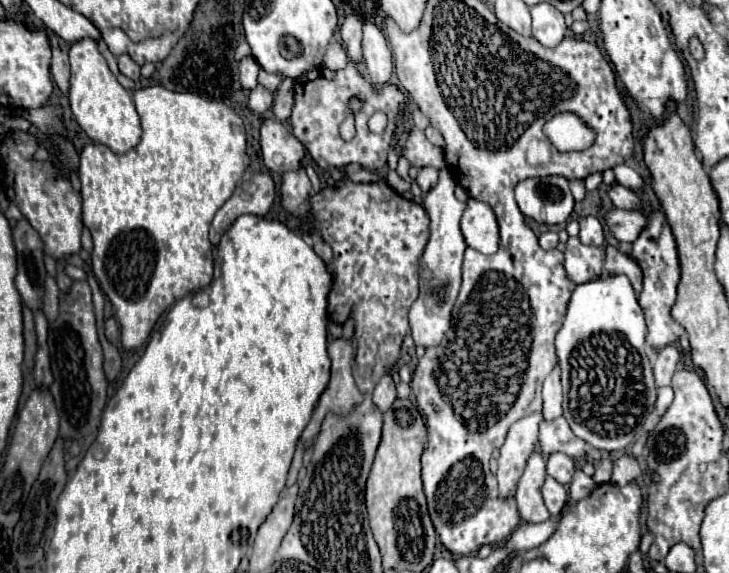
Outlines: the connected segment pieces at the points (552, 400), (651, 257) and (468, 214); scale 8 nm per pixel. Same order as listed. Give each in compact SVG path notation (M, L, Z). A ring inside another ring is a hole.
M558 366L544 380L542 398L544 398L544 412L542 412L544 420L556 420L558 416L562 416L563 393L562 388L560 388L560 368Z
M654 212L648 218L648 226L642 230L640 238L632 244L632 256L638 260L642 272L644 272L644 290L638 296L638 302L644 310L646 324L648 324L648 334L646 342L654 348L664 348L668 344L674 344L682 334L684 328L672 320L670 308L676 300L676 286L680 278L680 268L678 268L678 254L676 254L676 242L672 236L672 230L668 222L664 220L662 212Z
M478 200L466 202L462 232L470 248L482 254L498 252L498 244L500 244L498 220L494 216L494 210L486 202L478 202Z

